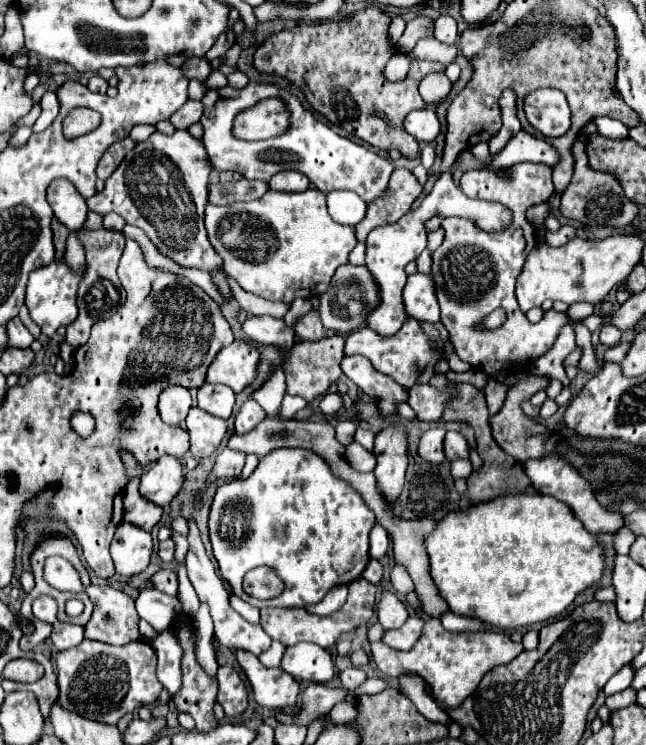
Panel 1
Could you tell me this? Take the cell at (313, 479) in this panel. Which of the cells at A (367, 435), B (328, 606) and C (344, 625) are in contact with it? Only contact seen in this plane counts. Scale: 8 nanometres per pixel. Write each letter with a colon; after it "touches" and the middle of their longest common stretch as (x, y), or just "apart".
A: apart
B: touches (326, 594)
C: touches (283, 607)

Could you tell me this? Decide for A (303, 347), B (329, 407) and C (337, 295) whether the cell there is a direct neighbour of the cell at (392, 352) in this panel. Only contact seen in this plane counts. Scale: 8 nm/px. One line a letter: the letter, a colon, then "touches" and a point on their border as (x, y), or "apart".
A: touches (343, 345)
B: apart
C: touches (355, 329)

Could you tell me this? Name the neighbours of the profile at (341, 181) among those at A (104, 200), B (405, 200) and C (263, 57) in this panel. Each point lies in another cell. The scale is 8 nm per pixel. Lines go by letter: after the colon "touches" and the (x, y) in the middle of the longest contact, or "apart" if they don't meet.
A: touches (208, 156)
B: touches (384, 191)
C: touches (377, 150)

